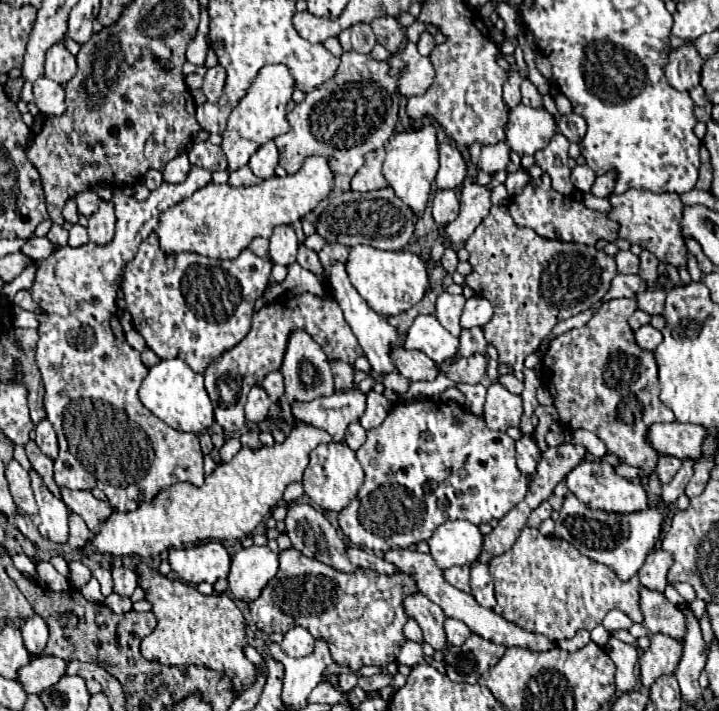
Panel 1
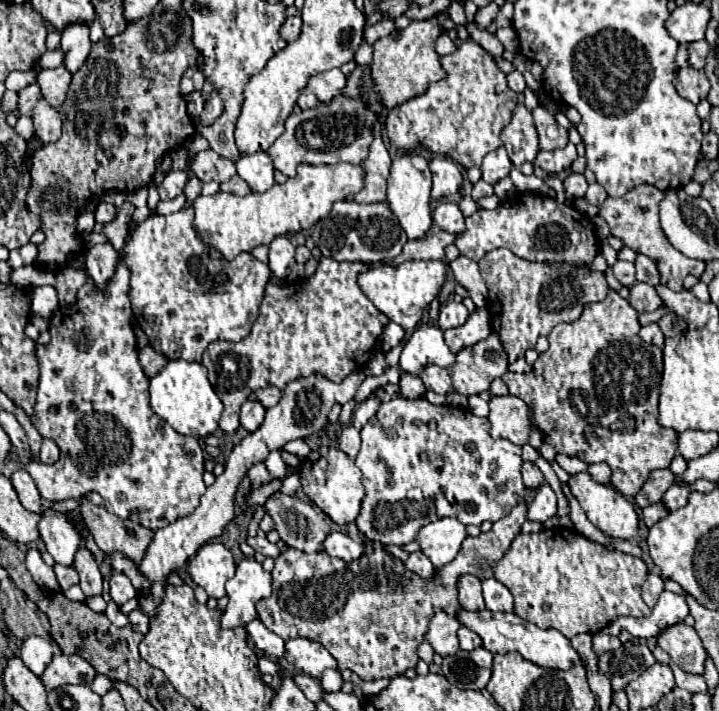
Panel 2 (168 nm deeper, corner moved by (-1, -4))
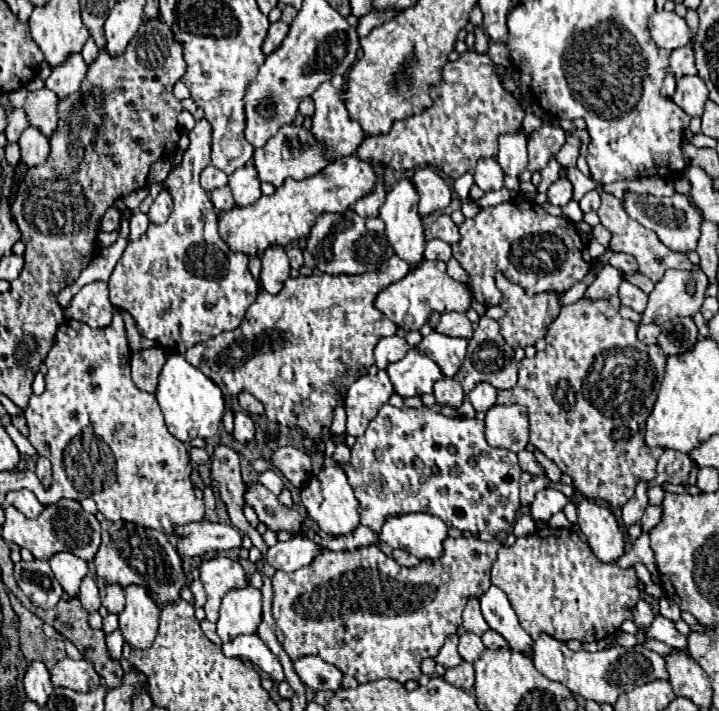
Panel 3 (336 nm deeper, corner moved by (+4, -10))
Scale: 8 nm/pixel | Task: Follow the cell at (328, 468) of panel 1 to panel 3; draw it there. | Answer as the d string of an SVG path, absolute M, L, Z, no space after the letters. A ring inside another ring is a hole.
M339 465L321 467L311 479L301 487L301 503L305 505L309 517L329 535L351 535L359 525L359 501L347 481L345 471Z

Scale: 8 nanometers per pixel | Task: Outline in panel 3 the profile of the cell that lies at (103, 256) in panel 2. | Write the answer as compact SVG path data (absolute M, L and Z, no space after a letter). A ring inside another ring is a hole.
M95 281L85 285L63 311L67 319L77 319L91 327L107 327L113 317L107 281Z

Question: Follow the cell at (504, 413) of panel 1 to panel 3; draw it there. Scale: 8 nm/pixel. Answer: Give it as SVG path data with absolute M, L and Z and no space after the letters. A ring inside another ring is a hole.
M493 405L485 417L485 437L491 447L519 453L529 443L529 421L523 405Z

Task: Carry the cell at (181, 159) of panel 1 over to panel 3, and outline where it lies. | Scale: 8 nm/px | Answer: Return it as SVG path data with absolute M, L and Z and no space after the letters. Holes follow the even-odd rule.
M163 189L163 191L157 195L157 199L153 201L151 209L149 209L149 219L151 219L151 223L165 223L167 217L169 217L169 213L171 213L171 209L173 209L173 199L171 199L169 191Z

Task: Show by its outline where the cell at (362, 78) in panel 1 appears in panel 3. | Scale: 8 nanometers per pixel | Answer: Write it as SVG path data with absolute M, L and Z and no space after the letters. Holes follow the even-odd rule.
M297 125L281 127L281 131L277 131L277 135L273 135L265 143L265 147L255 149L253 161L255 161L255 167L259 171L259 179L273 183L275 187L281 187L287 177L305 179L305 177L317 175L319 171L323 171L331 163L331 159L327 159L325 143L321 143L309 129L297 127Z

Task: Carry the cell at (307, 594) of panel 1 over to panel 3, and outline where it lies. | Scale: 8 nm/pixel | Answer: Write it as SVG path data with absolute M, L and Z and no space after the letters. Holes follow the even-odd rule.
M459 537L445 541L445 553L439 561L421 561L417 567L405 569L377 547L357 551L323 551L311 565L293 573L275 571L273 575L273 617L275 635L285 653L295 661L303 655L317 655L335 665L341 673L355 677L359 683L391 677L399 683L421 677L421 661L435 657L447 635L461 625L461 613L469 595L479 597L489 585L491 565L497 559L501 543L497 539L485 543L475 537Z

